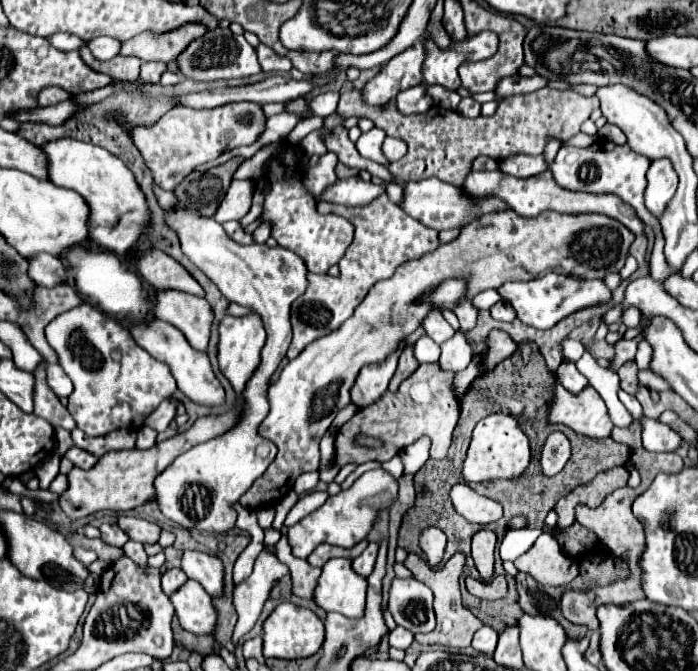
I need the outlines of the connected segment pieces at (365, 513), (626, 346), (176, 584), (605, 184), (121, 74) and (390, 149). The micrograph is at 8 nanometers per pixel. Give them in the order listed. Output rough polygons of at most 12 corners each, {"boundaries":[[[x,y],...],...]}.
{"boundaries":[[[385,469],[363,473],[289,527],[293,555],[353,547],[399,497]],[[621,339],[615,347],[615,359],[625,363],[635,355],[641,339]],[[167,569],[161,585],[169,595],[187,581],[183,569]],[[597,139],[561,147],[551,165],[565,189],[613,193],[655,237],[650,276],[671,274],[660,222],[643,205],[651,161]],[[89,47],[79,49],[81,59],[95,71],[113,79],[139,77],[139,57],[99,61]],[[385,137],[383,155],[389,163],[407,153],[401,139]]]}

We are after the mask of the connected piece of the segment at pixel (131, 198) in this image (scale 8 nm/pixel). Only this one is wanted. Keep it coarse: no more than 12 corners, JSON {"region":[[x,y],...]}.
{"region":[[91,143],[43,145],[49,181],[85,197],[89,237],[127,255],[149,203],[121,159]]}

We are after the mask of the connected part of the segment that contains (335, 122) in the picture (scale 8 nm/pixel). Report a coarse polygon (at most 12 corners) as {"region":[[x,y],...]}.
{"region":[[337,111],[323,119],[323,141],[343,165],[399,183],[385,165],[359,155]]}

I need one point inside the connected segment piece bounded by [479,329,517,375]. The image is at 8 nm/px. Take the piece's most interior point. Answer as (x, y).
(499, 344)

